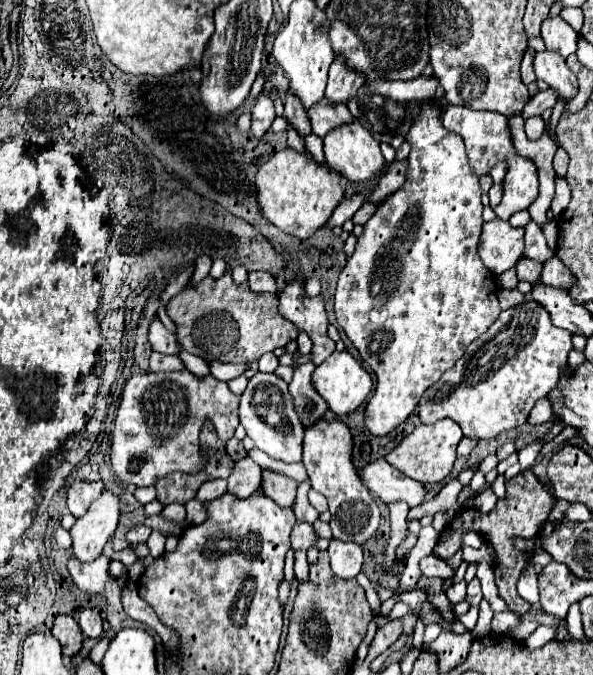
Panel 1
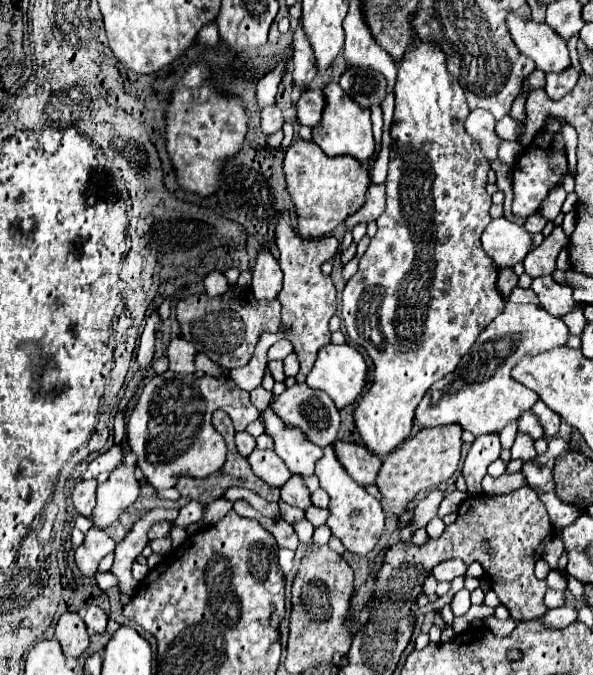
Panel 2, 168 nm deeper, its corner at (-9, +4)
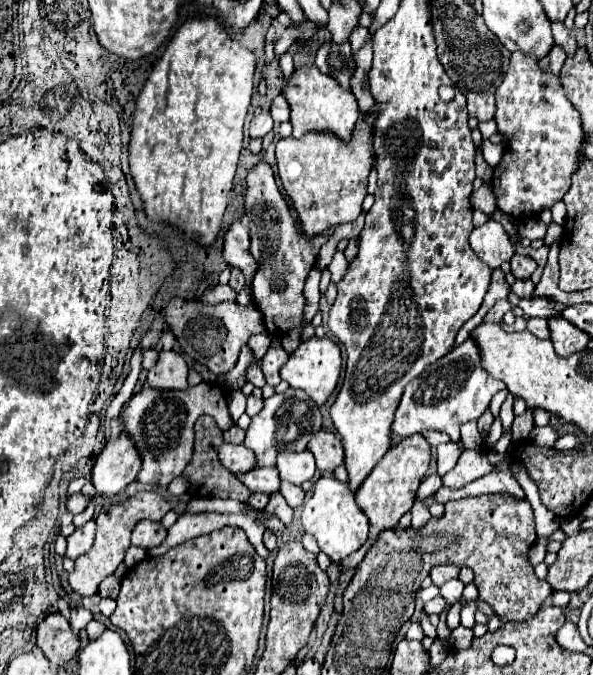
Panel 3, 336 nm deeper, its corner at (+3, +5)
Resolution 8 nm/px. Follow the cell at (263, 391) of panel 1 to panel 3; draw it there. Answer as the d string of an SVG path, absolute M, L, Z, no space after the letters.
M308 450L292 452L292 454L288 454L288 452L278 454L276 468L278 468L282 480L288 480L288 482L292 482L296 486L300 486L306 480L312 480L312 476L316 472L314 458L312 458L312 454Z

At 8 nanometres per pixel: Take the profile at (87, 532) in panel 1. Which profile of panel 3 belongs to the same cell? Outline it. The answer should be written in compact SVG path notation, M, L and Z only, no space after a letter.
M120 434L116 440L108 440L94 460L92 484L98 494L118 494L132 480L136 480L142 466L142 458L128 438Z

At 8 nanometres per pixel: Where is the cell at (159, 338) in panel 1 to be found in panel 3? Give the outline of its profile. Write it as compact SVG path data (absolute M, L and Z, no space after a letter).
M160 352L160 358L154 368L148 372L148 386L158 388L158 390L182 390L188 388L186 382L188 376L188 366L184 358L178 352Z

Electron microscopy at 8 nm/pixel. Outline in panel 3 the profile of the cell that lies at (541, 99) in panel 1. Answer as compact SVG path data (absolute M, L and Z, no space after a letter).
M554 44L554 46L552 46L552 50L548 52L548 56L544 56L544 58L540 60L540 68L550 70L550 72L554 72L554 74L560 74L560 68L562 68L564 60L566 60L564 50L562 50L560 46L556 46L556 44Z

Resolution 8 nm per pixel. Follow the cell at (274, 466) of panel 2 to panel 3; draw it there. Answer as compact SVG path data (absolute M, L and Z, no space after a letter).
M222 444L218 450L220 464L224 464L230 472L248 472L254 468L254 454L252 450L244 448L242 444Z

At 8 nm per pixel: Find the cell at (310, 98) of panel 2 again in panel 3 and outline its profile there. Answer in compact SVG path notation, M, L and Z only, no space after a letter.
M276 96L270 104L270 116L274 122L288 122L290 120L290 108L288 108L288 102L282 98L282 96Z

